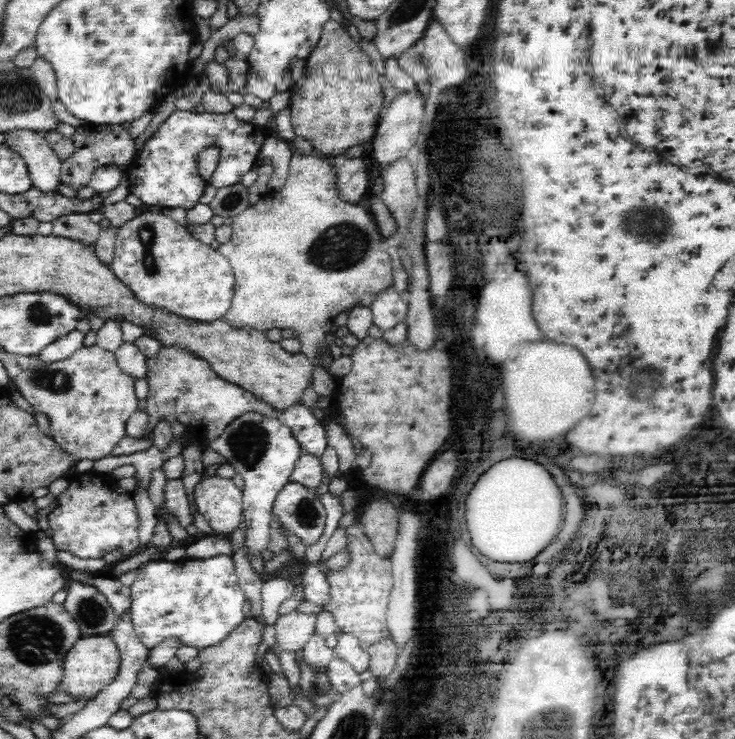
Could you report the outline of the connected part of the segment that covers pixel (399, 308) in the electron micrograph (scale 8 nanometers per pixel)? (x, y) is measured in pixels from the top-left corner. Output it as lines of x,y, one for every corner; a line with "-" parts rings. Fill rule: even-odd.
393,286
375,295
371,308
372,324
382,332
392,330
407,318
407,301

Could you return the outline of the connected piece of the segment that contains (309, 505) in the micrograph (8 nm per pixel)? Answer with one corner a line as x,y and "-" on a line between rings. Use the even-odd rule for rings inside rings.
291,480
275,497
272,514
300,538
305,546
314,543
324,530
326,511
314,490

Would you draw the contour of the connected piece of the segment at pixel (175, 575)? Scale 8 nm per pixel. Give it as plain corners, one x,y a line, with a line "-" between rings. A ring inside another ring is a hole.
216,554
216,556
210,556
210,558
200,558
200,560
193,560
193,558
181,558
180,560
167,561
163,557
155,557
149,562
145,563
144,567
139,567
137,571
137,577
134,584
130,586
131,589
131,617
133,620
134,630
140,642
148,649
154,648
157,644
160,644
167,638
176,638
180,641
180,645
192,646
199,651
208,648
210,645
217,645
222,642
232,631
234,627
237,627
246,617
242,613
243,603
247,600
241,590
236,571
234,571
234,561
230,554

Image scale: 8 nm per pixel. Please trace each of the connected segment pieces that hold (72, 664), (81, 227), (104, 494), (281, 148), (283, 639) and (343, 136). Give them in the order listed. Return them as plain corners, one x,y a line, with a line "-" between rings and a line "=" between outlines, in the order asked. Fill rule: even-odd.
110,634
80,637
63,660
63,675
57,690
89,700
115,679
120,664
121,654
=
75,213
53,220
52,226
52,235
82,241
82,244
91,245
94,248
101,231
99,223
94,223
91,219
=
92,470
84,474
75,473
68,481
68,487
55,497
57,505
47,516
57,550
86,559
102,558
108,550
121,548
122,554
130,557
140,544
134,494
120,488
117,480
101,473
94,474
=
269,133
258,153
255,166
266,165
266,160
270,160
271,174
265,182
266,191
280,190
286,182
288,176
288,164
292,156
292,146
274,133
=
296,611
279,616
275,622
274,641
280,649
295,653
302,650
315,632
316,615
=
333,19
324,23
318,44
304,59
304,73
301,79
292,84
290,94
291,124
295,134
310,140
320,157
339,160
340,155
355,144
368,142
377,131
380,110
383,107
383,92
380,76
371,65
369,56
361,49
350,33

